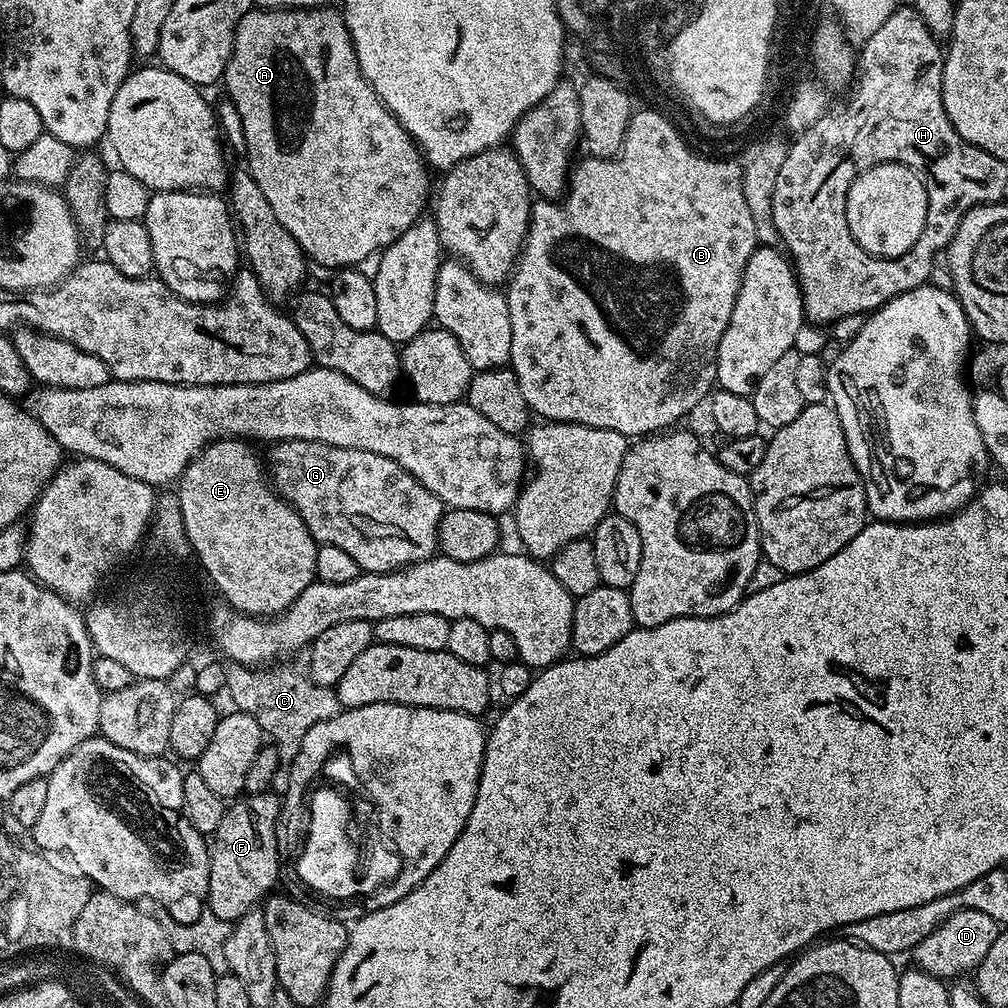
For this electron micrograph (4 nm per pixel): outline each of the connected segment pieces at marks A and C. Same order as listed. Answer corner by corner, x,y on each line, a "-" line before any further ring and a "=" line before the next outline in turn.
329,6
295,10
253,10
246,13
242,22
236,27
232,57
223,78
223,83
228,84
226,94
234,102
234,106
238,106
238,114
242,114
242,130
246,130
248,151
247,171
254,178
254,182
258,182
258,190
266,194
266,202
270,202
270,210
278,214
278,222
282,222
282,226
286,226
286,230
290,230
290,234
294,234
296,241
303,246
305,257
324,265
329,270
360,266
367,256
375,257
383,252
425,215
424,207
427,204
429,207
430,204
430,192
428,196
430,169
412,135
396,121
396,115
381,102
378,94
374,94
370,82
366,82
358,66
358,58
348,33
348,26
343,15
337,9
335,12
334,8
=
229,663
226,667
226,696
232,699
231,707
242,714
250,714
250,718
254,718
254,722
258,722
258,726
264,731
265,737
275,746
280,755
280,763
282,766
274,773
274,782
271,791
277,794
284,794
289,791
288,783
290,782
290,765
294,762
294,758
298,754
298,750
302,746
302,738
306,738
306,730
310,730
310,726
318,726
318,722
326,722
330,718
334,718
342,710
340,700
336,696
335,688
327,688
326,686
318,686
306,674
300,676
296,672
272,672
276,670
268,670
263,676
263,671
249,668
243,664

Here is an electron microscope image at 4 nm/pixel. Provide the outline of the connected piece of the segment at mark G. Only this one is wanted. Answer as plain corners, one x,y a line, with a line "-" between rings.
278,440
271,448
272,453
266,456
270,483
278,495
300,515
302,522
306,522
317,545
338,546
350,554
354,562
358,562
361,573
393,572
437,555
438,530
446,505
430,494
430,490
426,490
418,478
402,470
398,462
370,450
330,446
309,440

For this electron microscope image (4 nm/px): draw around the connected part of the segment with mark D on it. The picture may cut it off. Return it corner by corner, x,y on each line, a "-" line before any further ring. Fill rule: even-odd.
963,908
950,914
950,918
946,918
942,926
938,926
938,930
934,930
934,934
926,934
926,938
922,938
922,942
918,942
916,948
912,949
910,956
911,959
916,959
913,960
915,967
926,974
941,978
960,978
963,977
960,976
963,972
971,973
982,962
982,958
986,958
990,946
994,946
994,938
998,938
1001,931
1001,925
990,918
990,914

